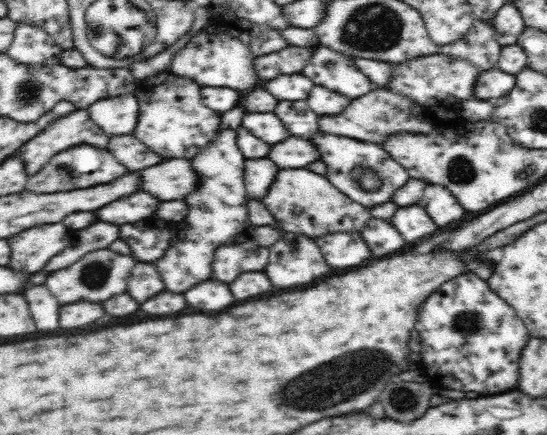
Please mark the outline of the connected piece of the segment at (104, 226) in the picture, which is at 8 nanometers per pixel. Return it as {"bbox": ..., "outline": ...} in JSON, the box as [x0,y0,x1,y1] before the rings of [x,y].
{"bbox":[45,221,119,271],"outline":[[[99,221],[85,229],[79,229],[77,243],[73,243],[73,247],[67,247],[63,253],[55,255],[53,259],[49,259],[49,263],[45,265],[45,271],[57,271],[57,269],[69,267],[77,259],[81,259],[85,253],[109,247],[115,239],[119,239],[119,227],[111,225],[111,223]]]}

